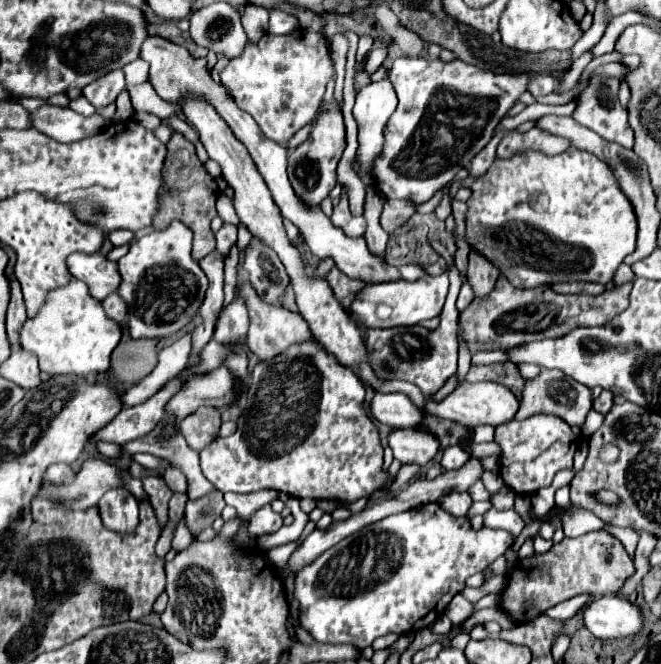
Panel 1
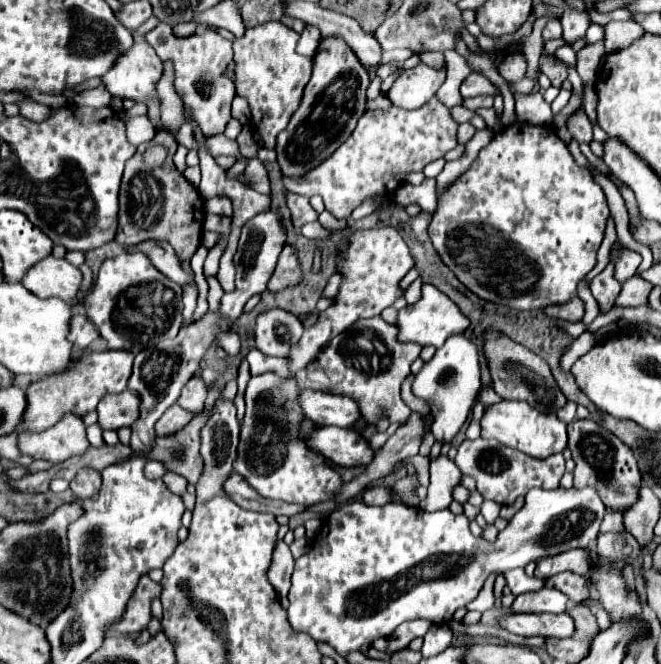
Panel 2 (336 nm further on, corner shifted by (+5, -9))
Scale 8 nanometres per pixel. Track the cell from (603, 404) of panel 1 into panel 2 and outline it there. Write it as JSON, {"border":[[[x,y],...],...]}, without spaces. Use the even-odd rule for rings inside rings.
{"border":[[[568,401],[562,409],[558,409],[558,411],[556,411],[556,415],[558,415],[558,419],[560,419],[560,421],[570,423],[570,421],[576,417],[576,403]]]}

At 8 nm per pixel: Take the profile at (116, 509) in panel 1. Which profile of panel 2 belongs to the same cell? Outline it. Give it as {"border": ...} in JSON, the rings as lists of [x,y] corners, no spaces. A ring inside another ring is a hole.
{"border":[[[82,467],[78,475],[70,481],[70,489],[76,497],[94,497],[94,493],[98,493],[100,489],[100,483],[100,471],[92,467]]]}

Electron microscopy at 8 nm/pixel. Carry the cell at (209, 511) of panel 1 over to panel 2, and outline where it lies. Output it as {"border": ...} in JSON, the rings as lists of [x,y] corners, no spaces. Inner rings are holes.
{"border":[[[166,473],[163,477],[163,481],[167,485],[168,489],[174,494],[182,495],[187,491],[188,481],[177,473]]]}

